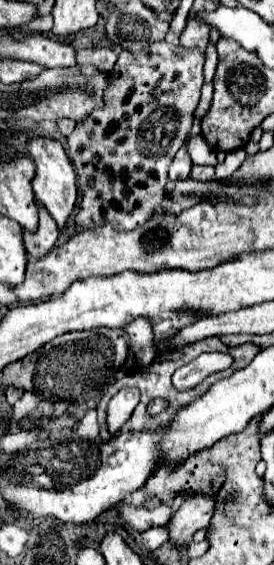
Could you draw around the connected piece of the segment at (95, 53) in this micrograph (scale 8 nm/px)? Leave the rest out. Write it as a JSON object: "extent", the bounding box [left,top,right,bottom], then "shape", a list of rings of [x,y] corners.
{"extent":[76,48,116,73],"shape":[[[112,48],[80,49],[76,53],[76,63],[96,65],[96,69],[102,69],[102,73],[108,73],[116,63],[116,52]]]}

